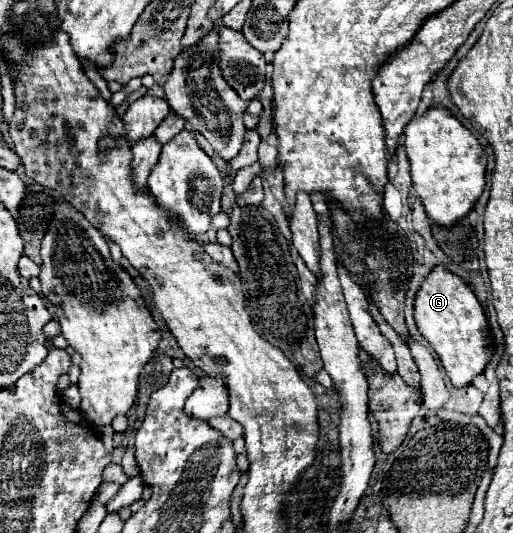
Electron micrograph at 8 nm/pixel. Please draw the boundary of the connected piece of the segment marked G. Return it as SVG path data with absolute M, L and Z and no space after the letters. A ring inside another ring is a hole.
M436 266L422 282L414 300L414 320L420 334L438 354L450 382L454 386L468 386L474 376L482 374L490 362L488 350L488 322L482 304L474 292L444 266Z

